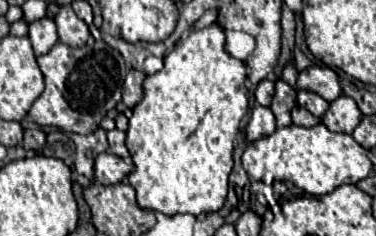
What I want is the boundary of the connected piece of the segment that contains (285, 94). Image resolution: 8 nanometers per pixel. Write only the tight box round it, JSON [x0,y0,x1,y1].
[272,78,296,128]

